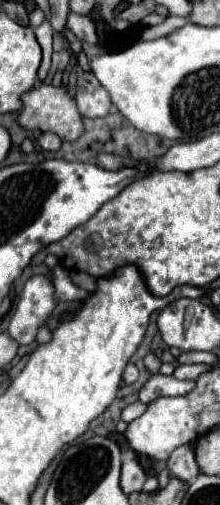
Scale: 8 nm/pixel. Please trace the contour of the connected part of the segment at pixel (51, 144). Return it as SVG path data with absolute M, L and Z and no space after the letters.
M43 133L37 143L43 151L57 151L61 147L61 139L55 133Z

